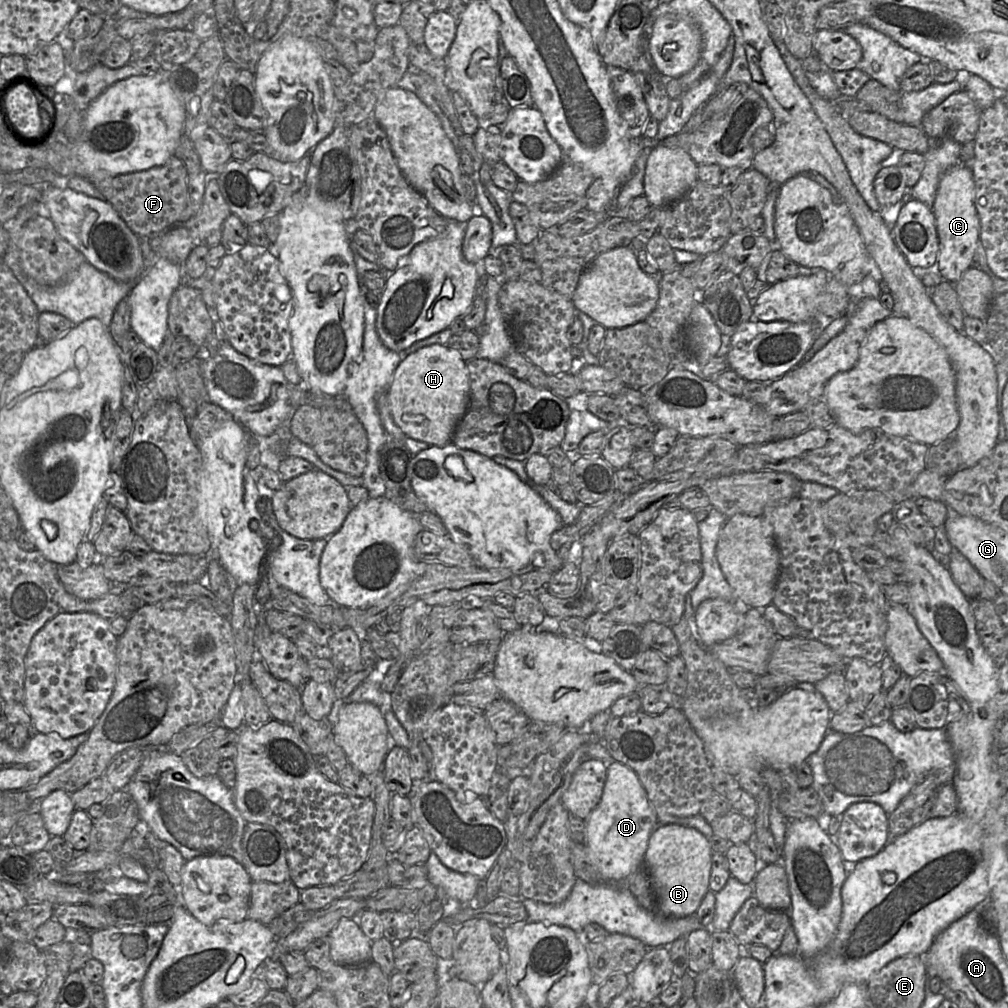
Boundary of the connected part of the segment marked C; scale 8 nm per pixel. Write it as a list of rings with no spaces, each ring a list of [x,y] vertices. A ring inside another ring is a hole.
[[[961,164],[948,169],[941,177],[932,206],[939,238],[936,270],[944,281],[956,283],[972,266],[980,239],[980,220],[974,203],[975,184],[972,170]]]

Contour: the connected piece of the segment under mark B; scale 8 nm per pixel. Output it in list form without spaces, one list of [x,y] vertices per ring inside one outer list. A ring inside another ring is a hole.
[[[659,824],[648,841],[644,870],[653,887],[658,912],[667,918],[694,915],[709,889],[712,850],[698,830],[679,824]]]

